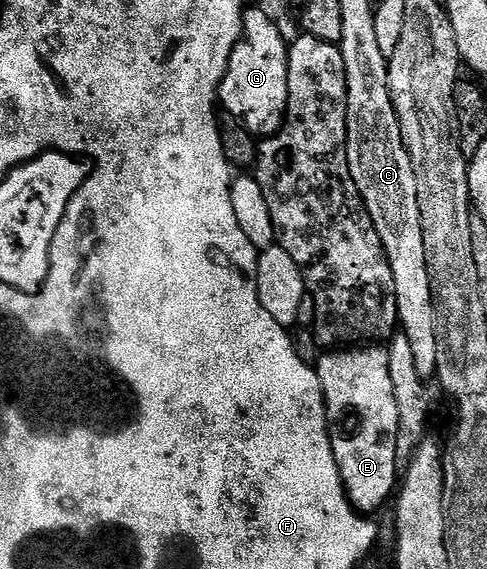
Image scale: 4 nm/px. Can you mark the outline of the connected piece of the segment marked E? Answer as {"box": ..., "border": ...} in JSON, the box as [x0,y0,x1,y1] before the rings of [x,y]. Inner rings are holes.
{"box":[316,347,400,515],"border":[[[350,347],[321,355],[316,368],[326,400],[326,420],[330,422],[336,467],[354,508],[363,515],[374,515],[389,497],[391,500],[395,496],[400,481],[400,462],[396,459],[398,420],[390,355],[382,347]]]}

